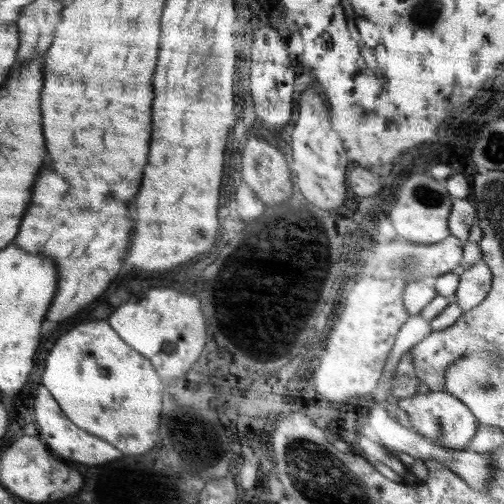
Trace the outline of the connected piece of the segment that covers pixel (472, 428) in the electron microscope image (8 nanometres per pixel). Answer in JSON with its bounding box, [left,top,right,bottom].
[397,389,480,449]

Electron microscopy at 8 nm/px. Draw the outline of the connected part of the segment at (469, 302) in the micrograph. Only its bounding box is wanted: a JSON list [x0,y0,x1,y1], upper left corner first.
[453,259,492,312]

